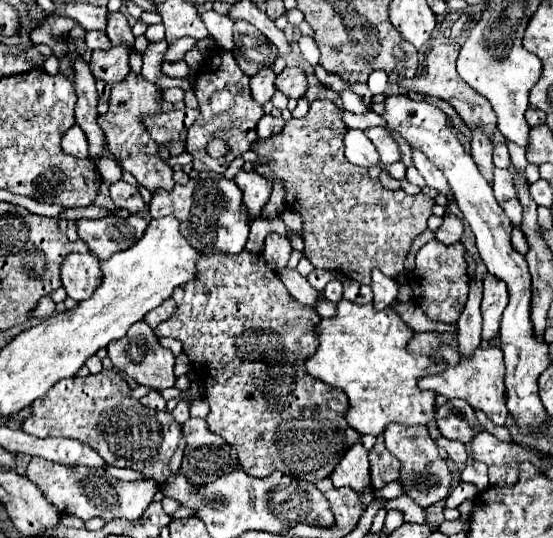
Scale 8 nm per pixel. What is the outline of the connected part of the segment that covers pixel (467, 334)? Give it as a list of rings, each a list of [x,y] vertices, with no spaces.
[[[476,258],[476,278],[470,278],[470,294],[468,294],[468,302],[460,314],[458,320],[458,348],[464,356],[470,356],[480,344],[480,330],[482,330],[482,314],[480,314],[480,286],[484,284],[484,274],[486,274],[486,266],[482,258]]]

